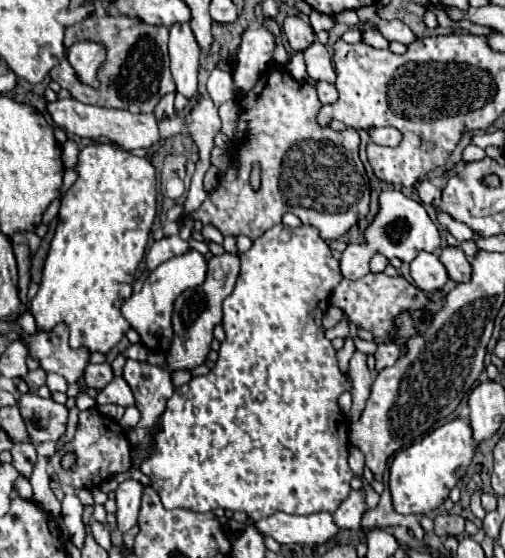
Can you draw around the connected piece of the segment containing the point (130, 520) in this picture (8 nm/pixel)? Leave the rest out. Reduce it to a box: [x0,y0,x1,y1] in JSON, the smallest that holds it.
[116,479,144,533]

